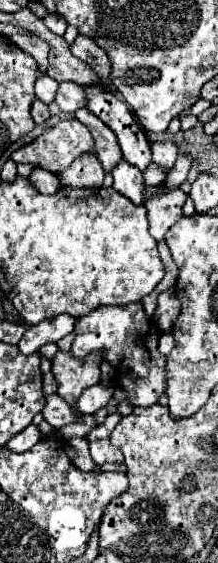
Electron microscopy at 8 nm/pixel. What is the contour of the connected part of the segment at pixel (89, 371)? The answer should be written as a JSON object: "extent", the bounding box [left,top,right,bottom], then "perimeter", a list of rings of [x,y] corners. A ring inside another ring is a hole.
{"extent":[53,352,101,406],"perimeter":[[[57,352],[53,358],[53,376],[59,384],[57,394],[75,406],[75,400],[79,400],[83,388],[89,388],[97,384],[99,378],[99,364],[101,364],[101,352],[91,354],[85,358],[85,362],[79,362],[71,352]]]}

